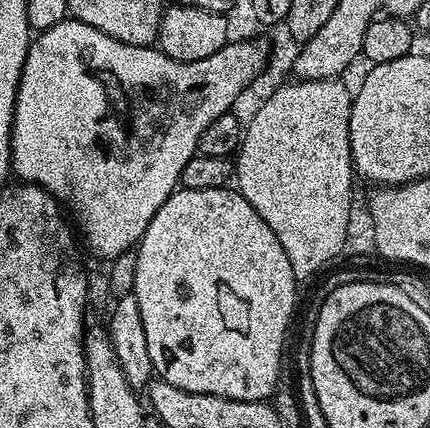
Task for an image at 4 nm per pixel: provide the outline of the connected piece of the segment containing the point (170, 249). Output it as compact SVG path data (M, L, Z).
M223 187L208 191L192 191L177 188L174 194L156 211L152 223L148 223L148 231L144 231L142 240L136 246L136 283L134 298L140 303L140 319L144 319L144 336L148 338L148 359L152 359L155 374L161 380L172 383L172 387L180 387L184 391L192 391L200 395L216 395L224 399L237 401L266 401L274 393L278 385L278 372L282 369L282 344L286 341L286 328L290 325L290 316L294 313L294 300L298 297L299 282L292 271L292 263L288 255L284 255L284 247L280 247L280 239L272 235L272 227L252 211L252 203L244 199L237 188Z

